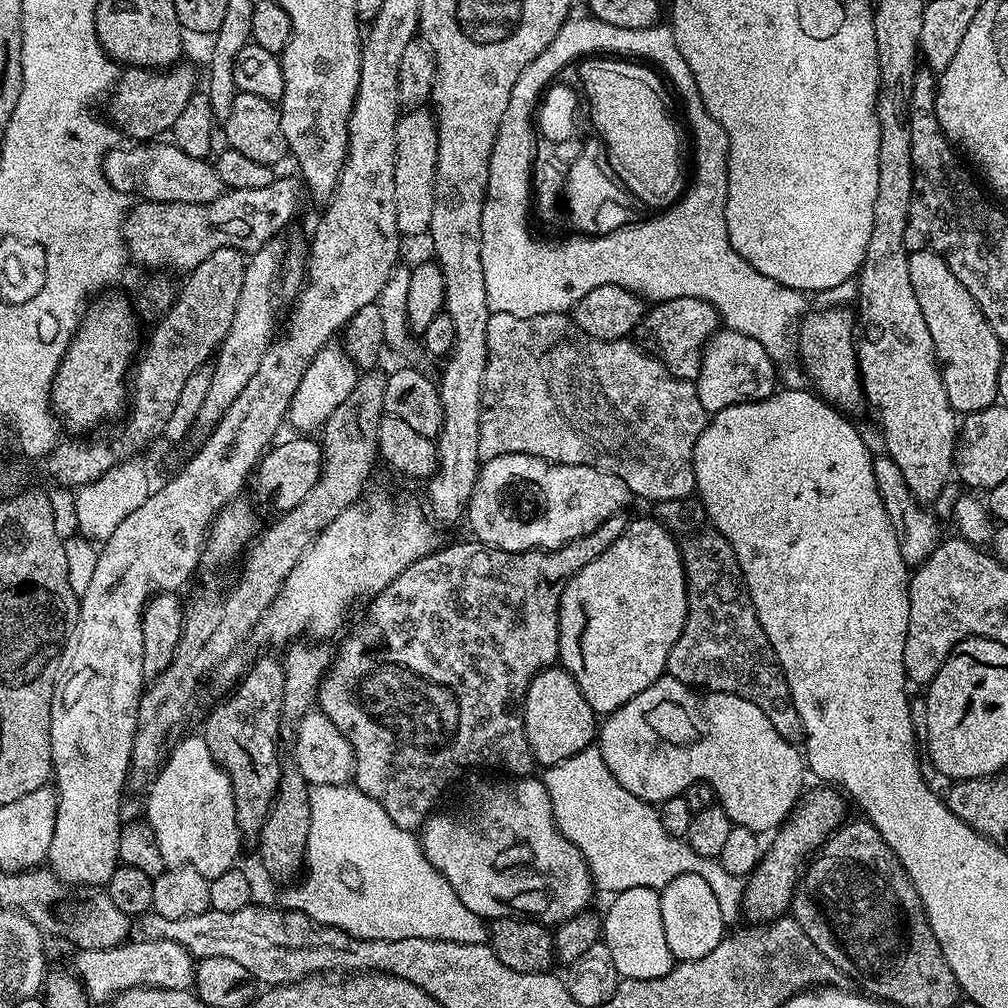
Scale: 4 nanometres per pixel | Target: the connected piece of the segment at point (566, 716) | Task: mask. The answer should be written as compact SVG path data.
M562 666L544 668L533 676L524 699L524 729L532 759L547 766L574 758L578 750L593 747L598 736L598 716L582 694L578 682Z

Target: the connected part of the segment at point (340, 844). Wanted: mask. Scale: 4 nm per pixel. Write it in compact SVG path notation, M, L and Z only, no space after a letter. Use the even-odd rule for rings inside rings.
M351 783L335 784L334 786L322 786L313 784L309 787L310 794L310 838L308 839L308 855L306 857L306 873L308 877L304 880L301 888L288 888L281 894L279 903L289 912L301 912L309 916L316 924L325 924L328 928L337 928L346 934L350 934L359 940L401 940L402 938L426 938L427 940L449 940L450 942L462 942L463 944L488 944L489 925L485 923L481 916L474 914L474 910L466 910L462 906L462 898L454 894L454 886L442 878L434 866L424 857L424 850L420 846L419 839L409 829L400 828L374 798L362 794Z

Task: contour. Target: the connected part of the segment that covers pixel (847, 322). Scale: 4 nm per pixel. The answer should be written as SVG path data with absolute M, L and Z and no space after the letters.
M844 308L809 311L798 324L798 356L811 387L829 404L852 414L859 404L865 403L860 367L856 364L853 313L851 316Z

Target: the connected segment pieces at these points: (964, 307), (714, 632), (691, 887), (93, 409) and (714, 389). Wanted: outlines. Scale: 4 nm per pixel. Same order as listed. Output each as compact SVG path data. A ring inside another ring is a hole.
M930 250L909 252L908 261L910 282L918 297L918 306L922 306L922 318L926 318L930 329L950 406L958 414L967 414L995 405L1000 394L1000 363L1006 352L994 330L990 330L990 322L986 322L978 302L974 302L974 294L954 278L954 270L950 270L938 254Z
M699 499L662 500L655 508L655 519L667 528L678 546L688 587L688 617L678 642L674 642L674 650L670 650L667 675L697 690L725 692L738 698L746 698L746 702L754 702L754 706L758 706L758 710L762 710L762 714L766 714L766 718L774 722L774 730L778 730L782 738L799 741L804 735L804 727L798 718L798 710L794 710L792 705L788 683L766 638L766 630L762 630L758 622L752 600L744 587L738 558L734 558L730 542L726 542L724 535L710 522Z
M691 872L672 879L660 890L659 906L666 944L670 947L673 959L677 961L701 960L706 954L710 954L726 935L726 921L722 918L718 898L701 875Z
M112 294L101 295L85 311L52 383L52 410L68 434L91 433L95 424L119 417L126 408L126 381L137 359L142 336L140 340L140 328L132 317L127 298L108 295Z
M724 328L705 344L703 362L694 383L696 397L702 403L705 413L715 414L726 406L764 400L772 395L778 384L777 367L760 342L738 331Z

